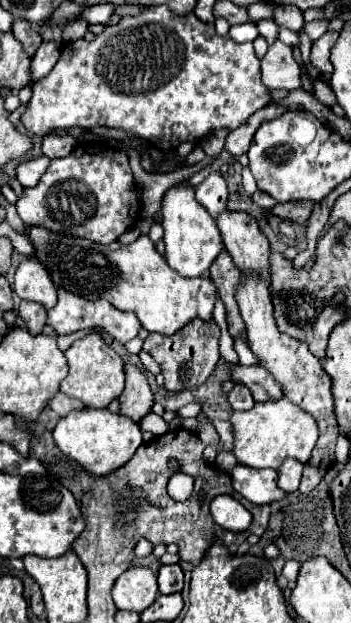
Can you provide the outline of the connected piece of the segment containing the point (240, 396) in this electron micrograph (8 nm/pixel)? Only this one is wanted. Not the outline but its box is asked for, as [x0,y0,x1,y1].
[229,384,255,410]

